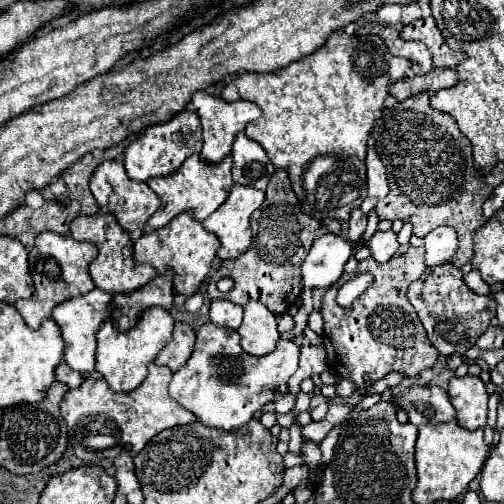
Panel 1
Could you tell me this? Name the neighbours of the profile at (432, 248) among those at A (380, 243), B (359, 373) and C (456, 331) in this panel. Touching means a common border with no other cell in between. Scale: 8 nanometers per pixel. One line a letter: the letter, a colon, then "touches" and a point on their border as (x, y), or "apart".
A: apart
B: touches (424, 256)
C: touches (439, 264)

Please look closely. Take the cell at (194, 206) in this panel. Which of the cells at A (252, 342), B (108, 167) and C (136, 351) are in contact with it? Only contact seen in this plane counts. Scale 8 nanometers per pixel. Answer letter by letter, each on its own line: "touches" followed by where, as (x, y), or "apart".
A: apart
B: touches (158, 198)
C: apart

